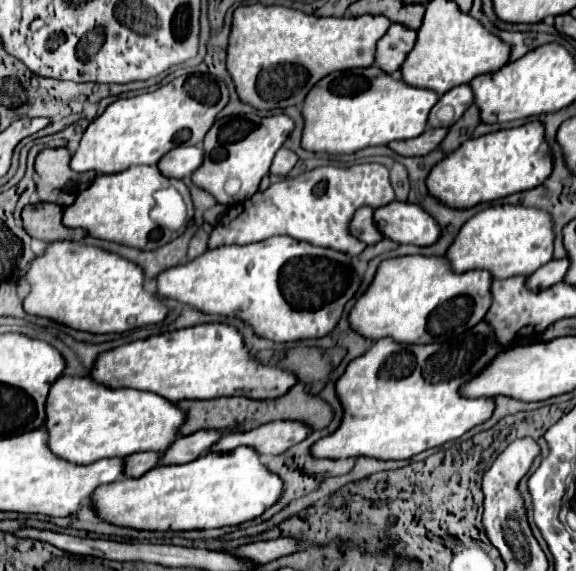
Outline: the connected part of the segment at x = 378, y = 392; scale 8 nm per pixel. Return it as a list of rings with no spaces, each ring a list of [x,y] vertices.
[[[486,322],[476,324],[470,328],[464,336],[452,340],[452,342],[442,342],[442,344],[426,344],[426,346],[404,346],[396,344],[394,340],[382,338],[372,344],[372,348],[354,358],[344,374],[336,380],[336,396],[342,404],[342,422],[338,430],[332,434],[316,440],[310,446],[310,456],[314,458],[358,458],[358,456],[368,456],[368,458],[378,458],[378,460],[406,460],[412,458],[428,448],[436,448],[448,440],[460,438],[464,432],[474,428],[476,424],[482,424],[484,420],[490,418],[494,410],[494,402],[490,398],[462,398],[458,394],[458,388],[482,372],[490,360],[504,348],[494,342],[494,332]]]

